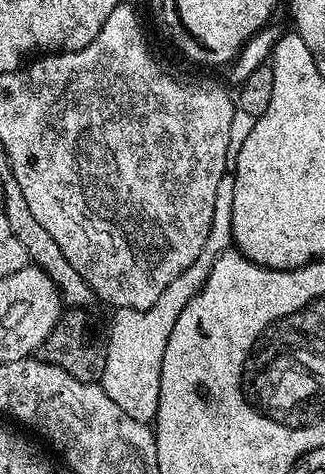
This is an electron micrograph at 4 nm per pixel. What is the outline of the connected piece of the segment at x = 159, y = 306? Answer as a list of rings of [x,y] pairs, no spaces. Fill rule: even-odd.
[[[227,175],[219,179],[219,195],[215,195],[215,216],[211,218],[211,235],[207,235],[207,243],[203,243],[203,251],[199,251],[199,259],[187,267],[155,299],[155,303],[146,309],[119,309],[112,315],[113,322],[109,325],[109,337],[105,341],[105,366],[100,379],[101,388],[121,404],[123,411],[131,415],[131,419],[146,423],[156,422],[159,407],[159,383],[163,371],[163,353],[167,351],[167,339],[171,339],[171,331],[175,321],[187,307],[189,300],[207,283],[207,275],[211,275],[211,267],[219,255],[230,252],[233,245],[231,231],[231,203],[235,191],[235,179]]]

